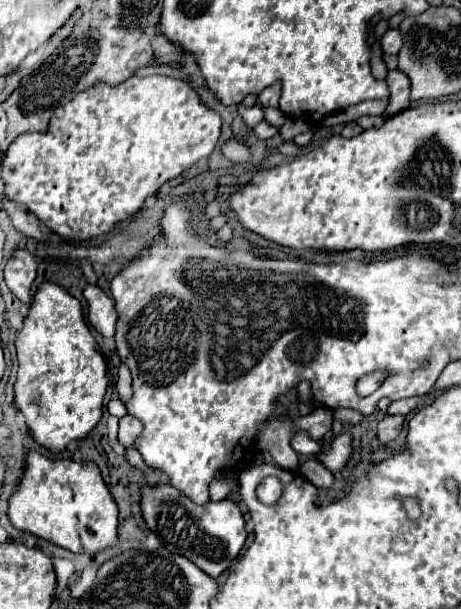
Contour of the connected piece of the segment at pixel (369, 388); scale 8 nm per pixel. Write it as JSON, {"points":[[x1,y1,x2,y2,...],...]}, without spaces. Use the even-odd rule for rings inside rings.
{"points":[[374,372,374,374,368,374,368,376,362,376,360,380,358,380,358,394,360,396,370,396,378,386,380,386,380,382,382,382,382,376,378,374,378,372]]}

